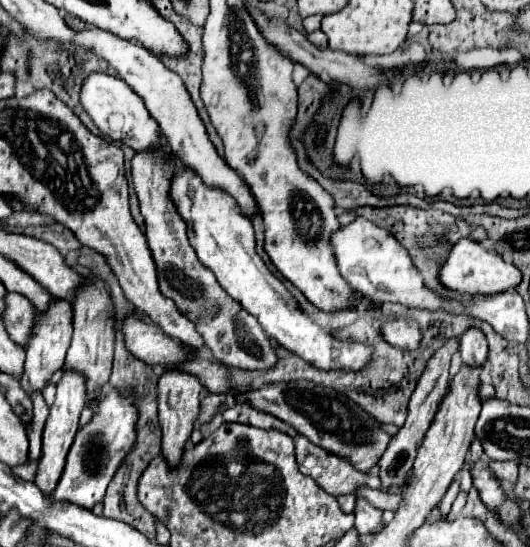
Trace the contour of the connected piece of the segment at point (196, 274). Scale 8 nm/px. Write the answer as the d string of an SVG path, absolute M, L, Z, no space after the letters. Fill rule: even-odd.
M155 151L153 155L135 153L131 161L131 173L141 203L141 215L145 219L147 243L157 265L161 293L173 299L177 309L197 325L197 331L201 331L205 345L211 349L213 357L219 363L247 371L275 367L277 353L263 327L241 307L241 303L223 291L215 275L197 259L193 247L189 245L185 221L179 217L173 203L169 203L169 185L173 175L171 159L161 151Z

